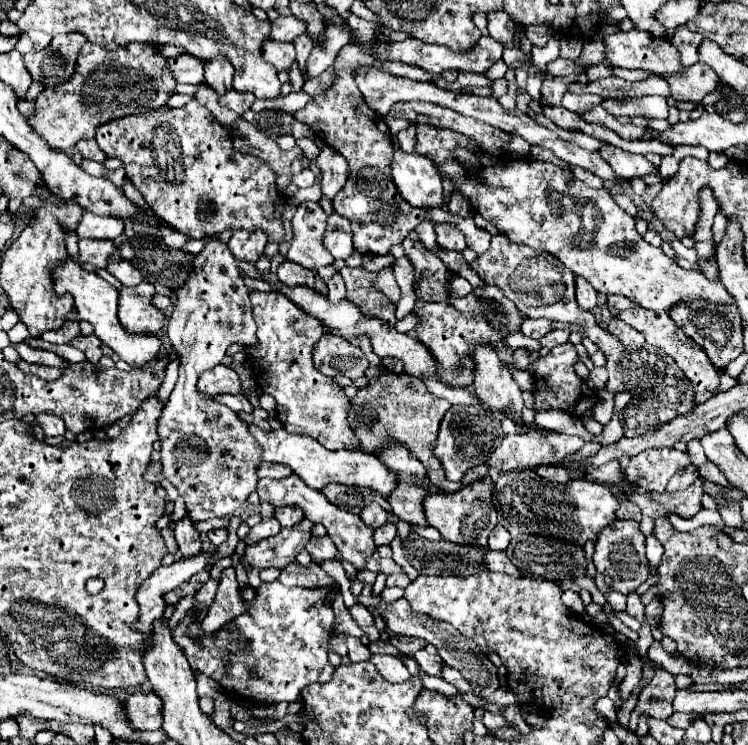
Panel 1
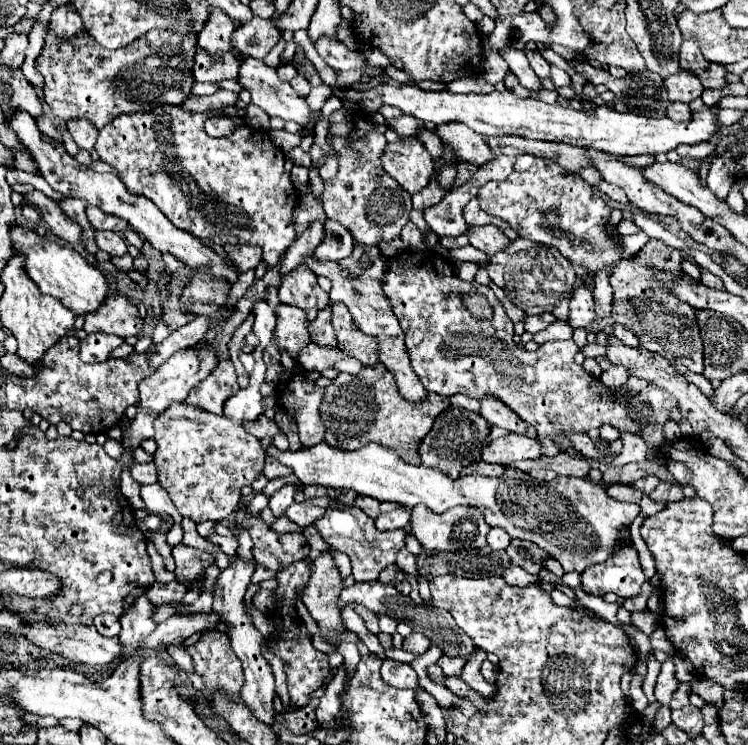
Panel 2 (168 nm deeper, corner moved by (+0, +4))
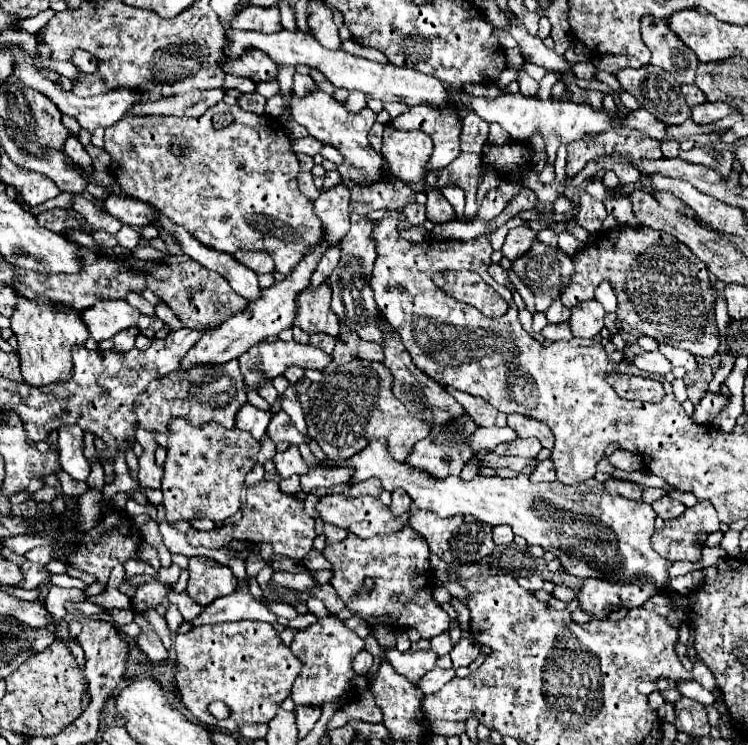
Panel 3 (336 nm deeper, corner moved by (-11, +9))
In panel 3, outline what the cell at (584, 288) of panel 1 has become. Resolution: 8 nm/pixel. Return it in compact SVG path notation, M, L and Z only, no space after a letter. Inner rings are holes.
M581 301L579 305L571 307L571 319L569 325L573 329L573 337L595 337L603 327L605 309L599 301Z

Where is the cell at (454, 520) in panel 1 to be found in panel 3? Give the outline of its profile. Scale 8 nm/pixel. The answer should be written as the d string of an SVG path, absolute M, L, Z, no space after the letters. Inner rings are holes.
M413 509L411 517L409 517L411 527L421 533L427 543L431 553L439 555L445 563L469 563L469 561L479 561L485 555L491 555L495 543L493 543L493 525L485 525L481 521L475 521L475 517L467 517L467 515L453 515L449 519L441 519L439 515L427 511L427 509Z

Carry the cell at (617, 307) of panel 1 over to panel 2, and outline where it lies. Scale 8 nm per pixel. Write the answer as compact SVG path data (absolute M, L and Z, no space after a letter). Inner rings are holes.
M650 238L636 256L618 262L610 278L610 284L614 288L612 318L628 328L640 340L640 346L648 348L650 352L658 352L668 360L682 362L692 372L704 370L704 348L696 322L696 310L692 310L692 306L686 306L686 302L676 302L672 294L664 294L664 290L660 290L660 282L652 282L650 268L668 270L668 274L684 274L682 254L666 246L664 242Z

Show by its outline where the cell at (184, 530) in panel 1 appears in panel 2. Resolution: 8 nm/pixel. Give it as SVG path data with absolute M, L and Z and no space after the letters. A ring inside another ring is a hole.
M178 544L172 550L172 556L176 560L176 580L184 586L192 588L200 578L206 576L206 568L214 564L214 556L206 554L196 548L188 548L186 544Z

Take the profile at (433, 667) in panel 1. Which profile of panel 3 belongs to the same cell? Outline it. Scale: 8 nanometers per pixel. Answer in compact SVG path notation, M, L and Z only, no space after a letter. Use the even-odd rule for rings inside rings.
M471 637L461 639L461 641L453 647L453 651L449 653L451 659L453 659L453 669L463 667L463 665L469 665L471 661L475 661L475 659L479 657L479 653L481 653L479 643L475 643Z

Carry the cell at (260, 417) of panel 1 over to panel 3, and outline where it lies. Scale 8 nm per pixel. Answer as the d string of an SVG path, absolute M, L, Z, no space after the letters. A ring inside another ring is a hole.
M277 411L277 413L273 415L273 419L271 419L269 427L267 427L267 435L269 435L269 439L275 441L275 443L279 443L279 441L289 441L289 443L293 443L293 445L309 443L309 439L303 437L303 435L295 429L295 425L291 423L291 419L289 419L289 415L287 415L285 411Z

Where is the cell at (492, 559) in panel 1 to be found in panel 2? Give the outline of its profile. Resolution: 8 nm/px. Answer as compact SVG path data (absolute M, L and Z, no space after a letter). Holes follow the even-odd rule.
M510 566L510 568L504 572L504 580L506 580L508 584L512 584L512 586L524 588L524 586L534 584L534 582L538 580L538 576L528 574L526 570L522 570L522 568L518 568L518 566Z

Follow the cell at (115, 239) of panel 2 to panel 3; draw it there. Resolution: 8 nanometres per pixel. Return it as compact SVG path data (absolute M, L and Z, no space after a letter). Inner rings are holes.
M77 197L73 203L73 209L91 225L91 229L99 229L99 231L105 231L111 235L115 235L121 229L121 223L115 221L115 217L111 217L107 211L93 205L85 197Z

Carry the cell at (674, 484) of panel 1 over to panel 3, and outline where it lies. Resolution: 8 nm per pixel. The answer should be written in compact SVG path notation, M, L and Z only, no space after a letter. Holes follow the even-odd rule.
M665 495L665 497L661 497L659 501L653 503L653 509L661 519L669 521L671 517L679 517L679 513L683 513L685 505L681 501L673 501L669 495Z

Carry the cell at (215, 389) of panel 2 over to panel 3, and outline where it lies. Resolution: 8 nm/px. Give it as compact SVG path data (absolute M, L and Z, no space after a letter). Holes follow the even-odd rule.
M229 361L227 365L191 369L191 373L173 371L167 377L153 381L149 389L135 399L135 413L139 417L137 423L147 431L167 431L171 417L187 417L193 425L219 421L225 427L235 427L235 413L245 401L245 379L239 369L239 361Z

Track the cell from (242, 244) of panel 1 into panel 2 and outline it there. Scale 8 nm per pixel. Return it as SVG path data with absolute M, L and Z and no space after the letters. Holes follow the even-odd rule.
M236 244L236 246L224 246L224 250L232 258L238 272L254 270L262 260L260 246L240 246L240 244Z

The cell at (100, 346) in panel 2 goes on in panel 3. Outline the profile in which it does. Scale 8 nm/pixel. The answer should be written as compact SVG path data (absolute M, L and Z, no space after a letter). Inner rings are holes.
M131 327L131 329L123 329L121 333L117 333L115 337L113 337L113 351L129 351L129 349L133 349L135 347L135 337L137 337L137 333L139 333L139 329L137 327Z

